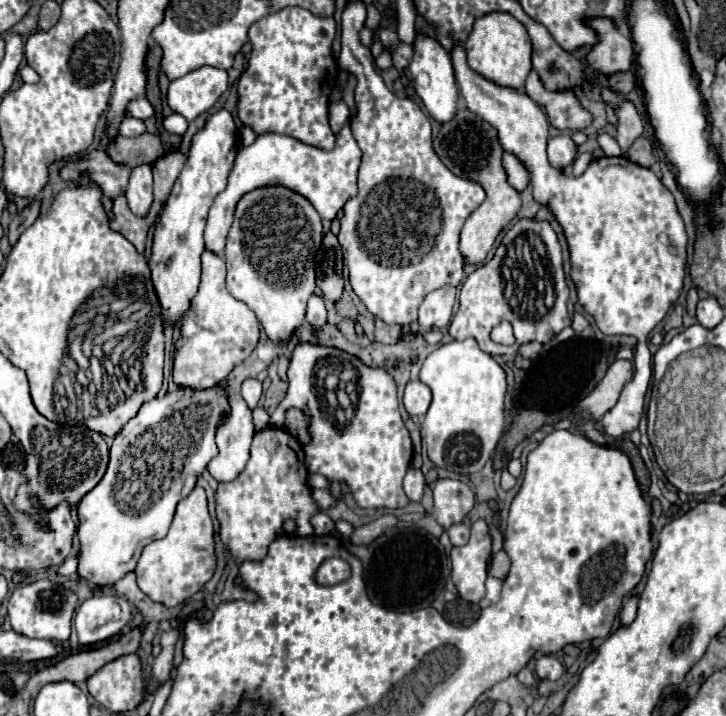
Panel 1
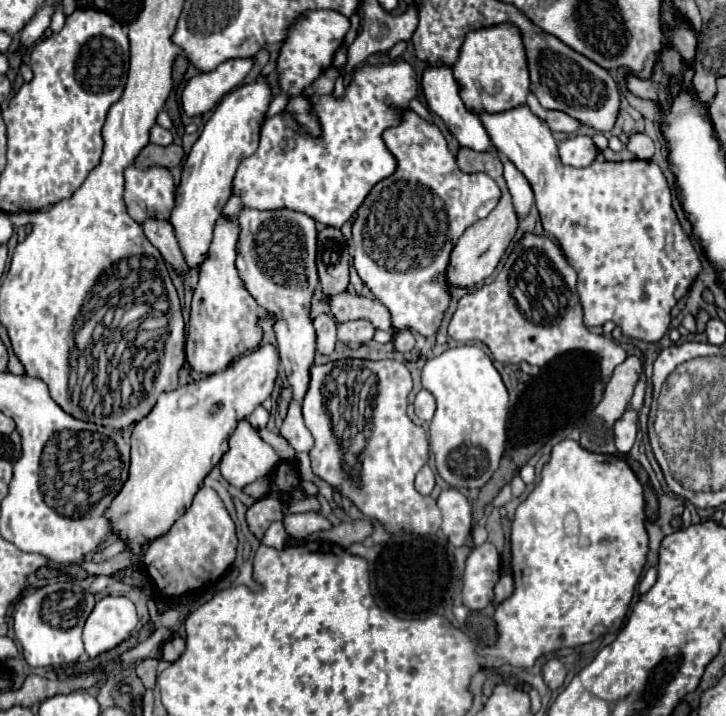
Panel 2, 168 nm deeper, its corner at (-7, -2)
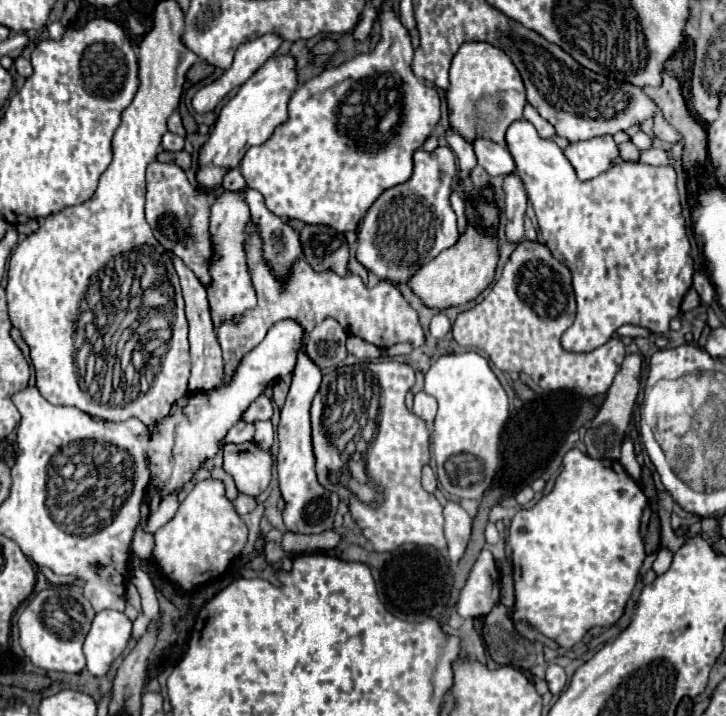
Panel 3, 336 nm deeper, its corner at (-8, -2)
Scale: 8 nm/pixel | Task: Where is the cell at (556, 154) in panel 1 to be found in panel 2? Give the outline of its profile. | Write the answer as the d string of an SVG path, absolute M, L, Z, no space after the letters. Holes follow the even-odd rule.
M577 135L573 139L565 139L559 143L559 157L565 165L571 167L587 167L597 157L597 147L591 137Z

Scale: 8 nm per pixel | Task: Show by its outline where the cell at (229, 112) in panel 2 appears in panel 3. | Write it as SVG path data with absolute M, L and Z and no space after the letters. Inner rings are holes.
M276 55L268 59L222 107L218 121L198 155L196 179L204 191L222 185L224 173L238 167L250 145L262 145L278 125L288 119L288 101L298 87L296 59L292 55Z

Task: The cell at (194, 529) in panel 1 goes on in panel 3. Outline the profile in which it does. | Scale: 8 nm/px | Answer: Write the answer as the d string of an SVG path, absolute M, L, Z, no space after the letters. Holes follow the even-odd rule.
M204 479L180 503L176 515L162 525L156 533L154 559L162 567L164 575L172 579L180 589L190 591L210 579L220 577L228 565L242 553L248 537L248 529L234 509L234 503L226 497L224 483L218 479Z

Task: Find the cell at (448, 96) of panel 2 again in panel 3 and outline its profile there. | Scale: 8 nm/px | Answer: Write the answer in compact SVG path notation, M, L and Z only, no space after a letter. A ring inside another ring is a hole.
M476 139L476 143L472 143L478 163L486 169L488 175L498 177L498 175L510 175L514 173L516 165L514 159L510 155L510 151L504 145L492 143L492 141L484 141L484 139Z

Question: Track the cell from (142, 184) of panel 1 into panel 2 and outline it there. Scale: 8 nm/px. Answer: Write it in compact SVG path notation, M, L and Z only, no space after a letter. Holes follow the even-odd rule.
M147 219L147 221L143 221L141 227L145 231L145 237L161 251L165 261L169 261L179 275L187 273L187 265L183 263L183 255L179 251L177 239L173 235L171 223L167 219Z

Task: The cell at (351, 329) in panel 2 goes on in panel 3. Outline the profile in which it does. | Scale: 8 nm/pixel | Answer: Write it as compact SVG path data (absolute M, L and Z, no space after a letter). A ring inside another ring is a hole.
M348 337L348 351L360 359L378 359L380 349L372 343L366 343L360 337Z

